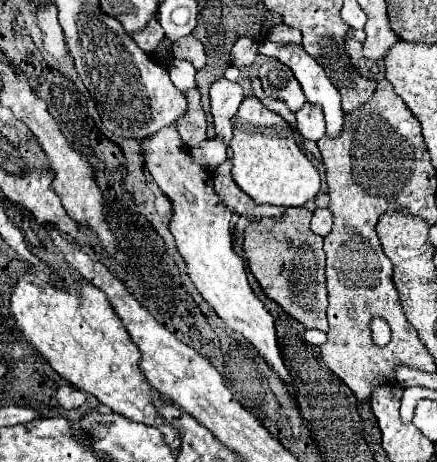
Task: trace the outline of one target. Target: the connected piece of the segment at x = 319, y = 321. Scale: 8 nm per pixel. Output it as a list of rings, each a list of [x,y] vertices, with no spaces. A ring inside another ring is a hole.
[[[287,208],[281,220],[263,218],[259,222],[249,222],[245,228],[245,258],[249,262],[251,274],[257,278],[263,292],[275,300],[289,316],[299,320],[307,330],[321,330],[327,332],[327,284],[325,284],[325,252],[323,252],[323,238],[313,234],[311,224],[313,212],[307,208]]]

